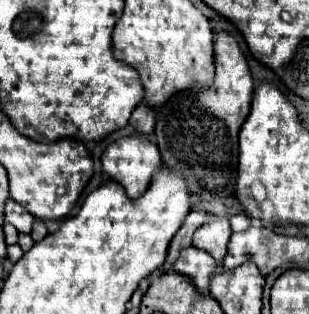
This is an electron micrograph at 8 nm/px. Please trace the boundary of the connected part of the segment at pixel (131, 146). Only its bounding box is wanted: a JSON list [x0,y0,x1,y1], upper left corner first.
[103,134,161,196]

